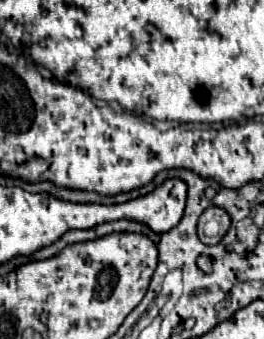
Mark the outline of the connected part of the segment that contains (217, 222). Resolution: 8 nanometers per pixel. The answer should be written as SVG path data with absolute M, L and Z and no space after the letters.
M209 206L199 218L199 240L203 244L219 244L231 226L229 214L219 206Z

